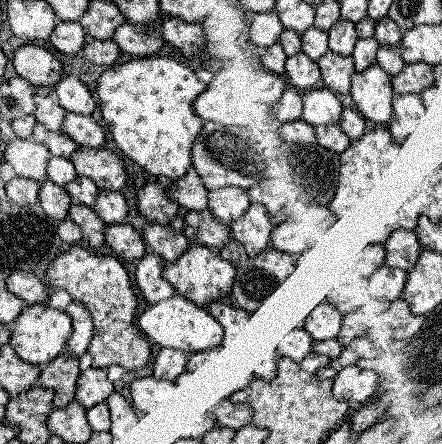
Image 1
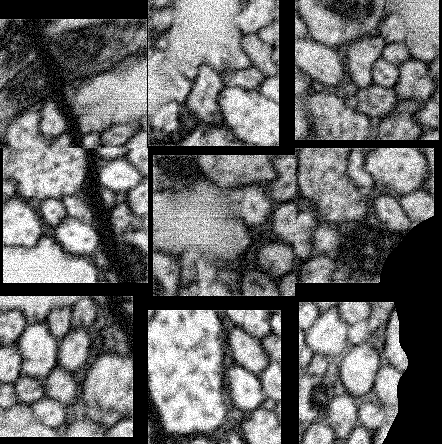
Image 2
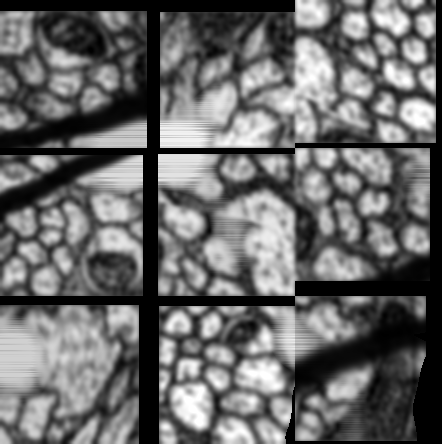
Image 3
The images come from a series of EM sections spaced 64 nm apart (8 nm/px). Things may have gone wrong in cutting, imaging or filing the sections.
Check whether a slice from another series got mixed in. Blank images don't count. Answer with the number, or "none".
none

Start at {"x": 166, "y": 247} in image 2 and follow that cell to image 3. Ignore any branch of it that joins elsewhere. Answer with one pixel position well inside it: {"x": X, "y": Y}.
{"x": 65, "y": 85}

